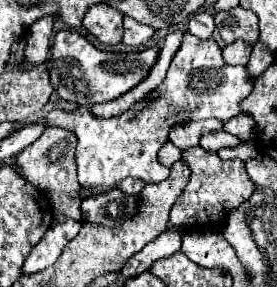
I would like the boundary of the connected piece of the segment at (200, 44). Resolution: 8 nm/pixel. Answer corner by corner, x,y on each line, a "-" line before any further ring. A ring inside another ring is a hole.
184,31
182,43
172,57
164,81
148,93
148,97
136,101
128,111
104,119
96,117
90,107
76,111
52,109
38,121
48,127
62,127
78,137
78,183
88,191
88,197
96,197
108,193
126,177
134,177
144,183
164,181
170,175
170,169
158,161
158,151
168,141
170,129
186,121
210,117
226,123
240,113
240,103
250,95
250,91
252,81
246,75
246,67
224,65
222,51
214,39
198,39
190,31

